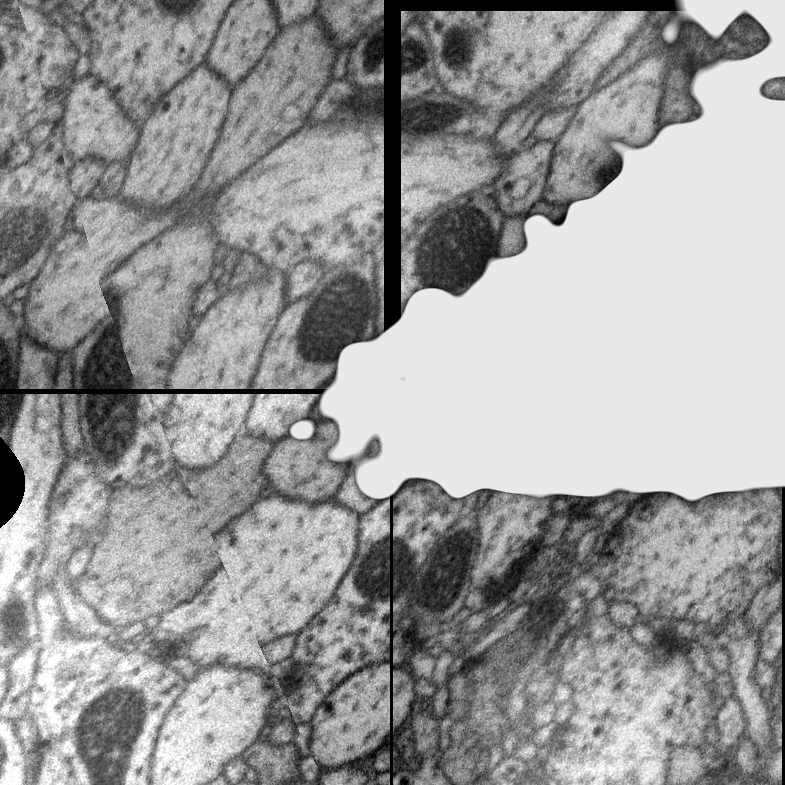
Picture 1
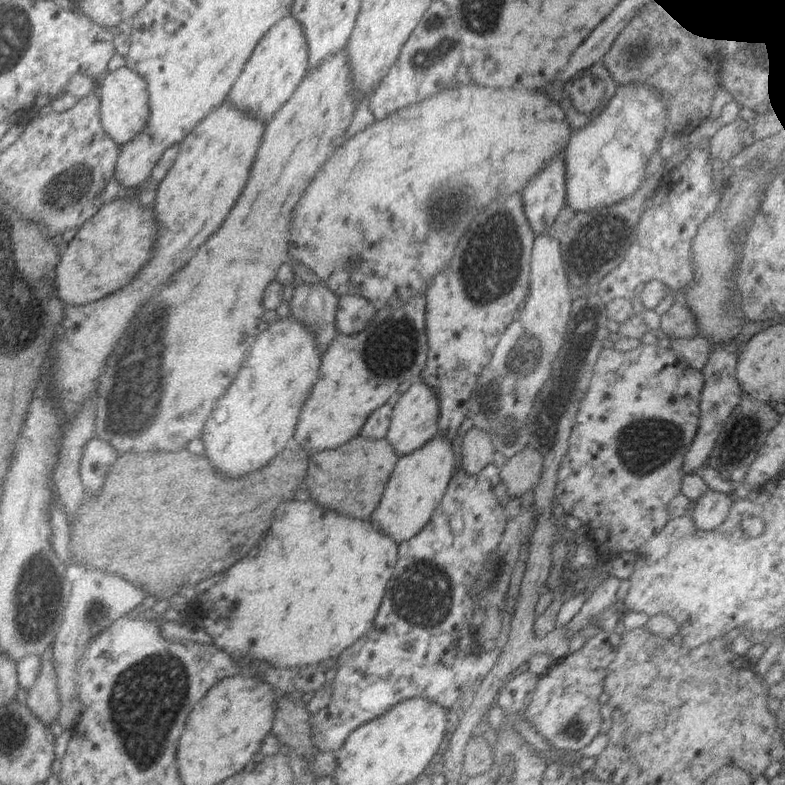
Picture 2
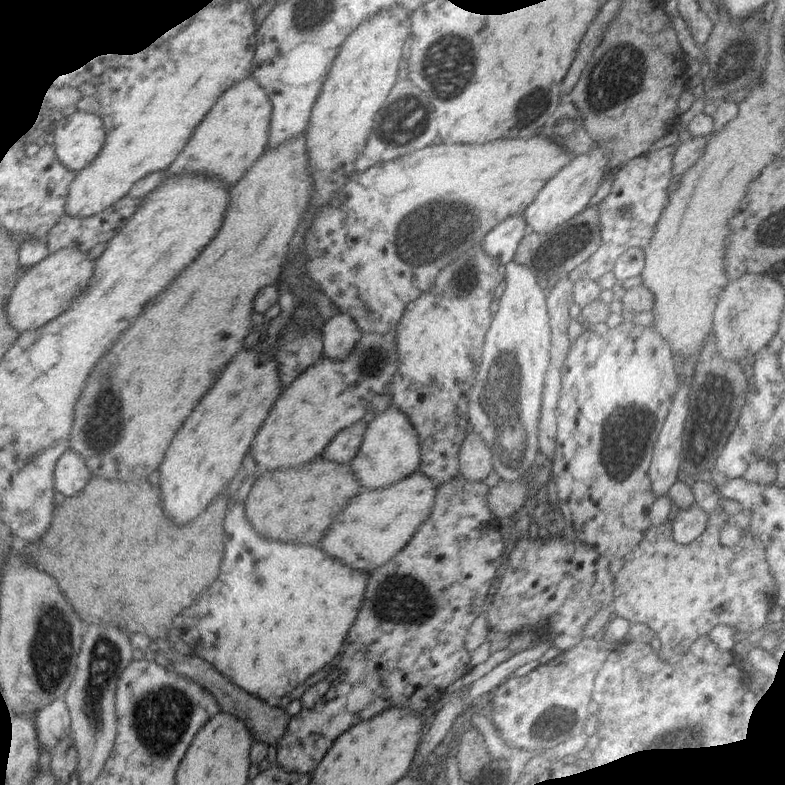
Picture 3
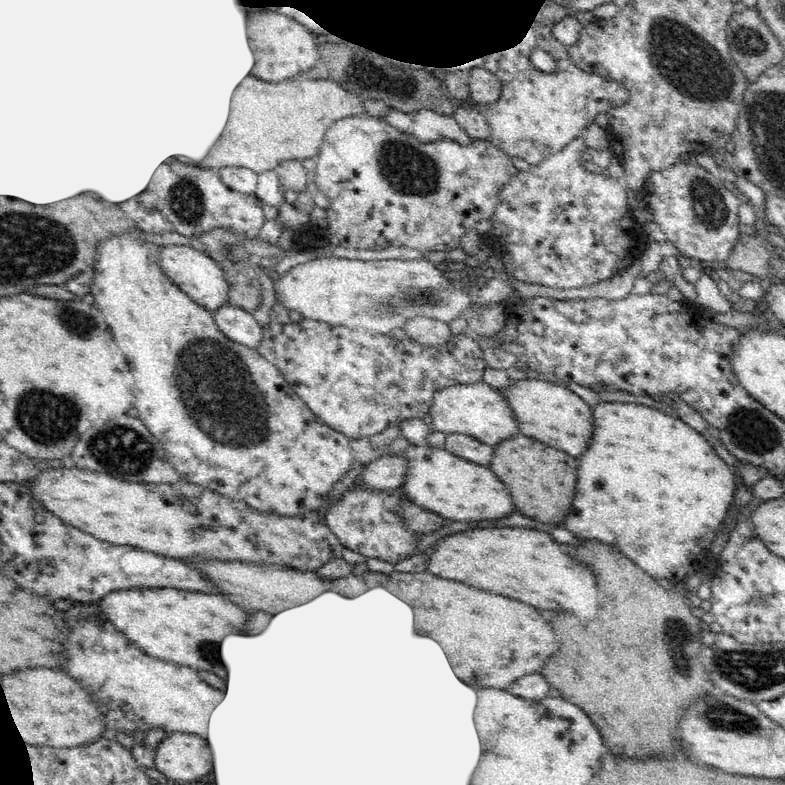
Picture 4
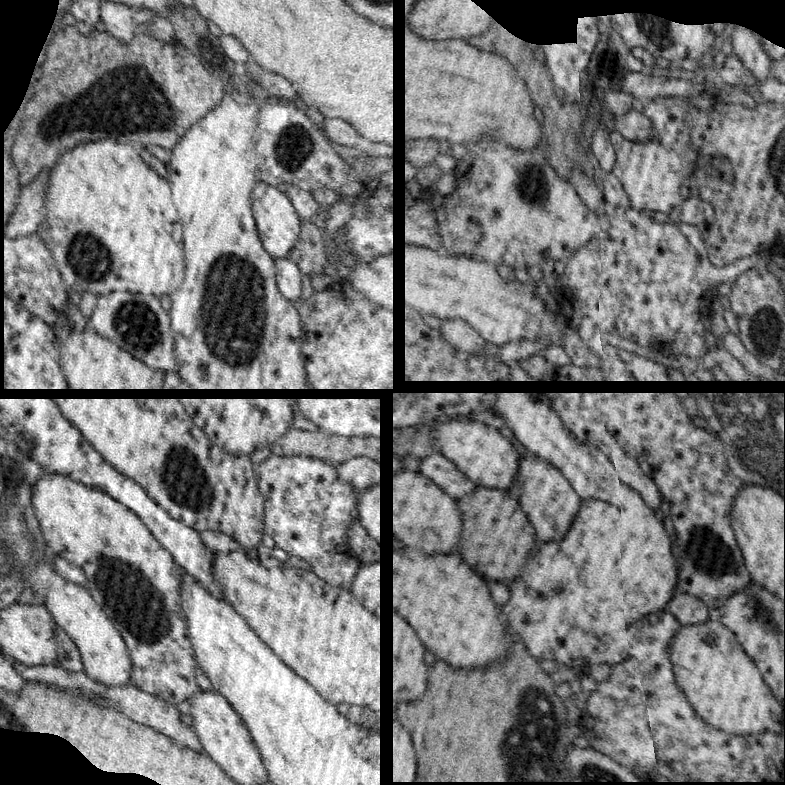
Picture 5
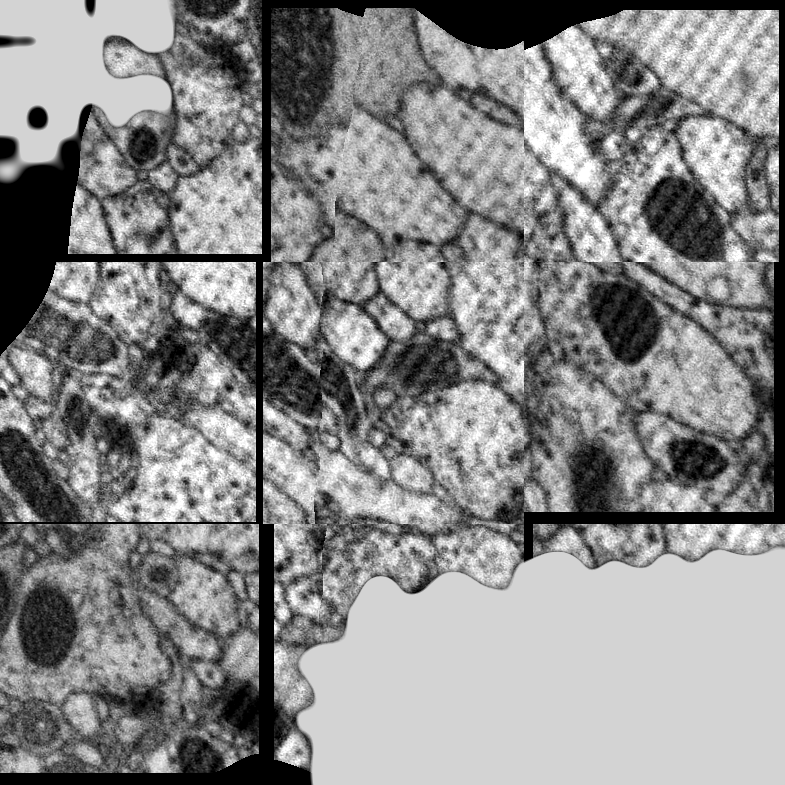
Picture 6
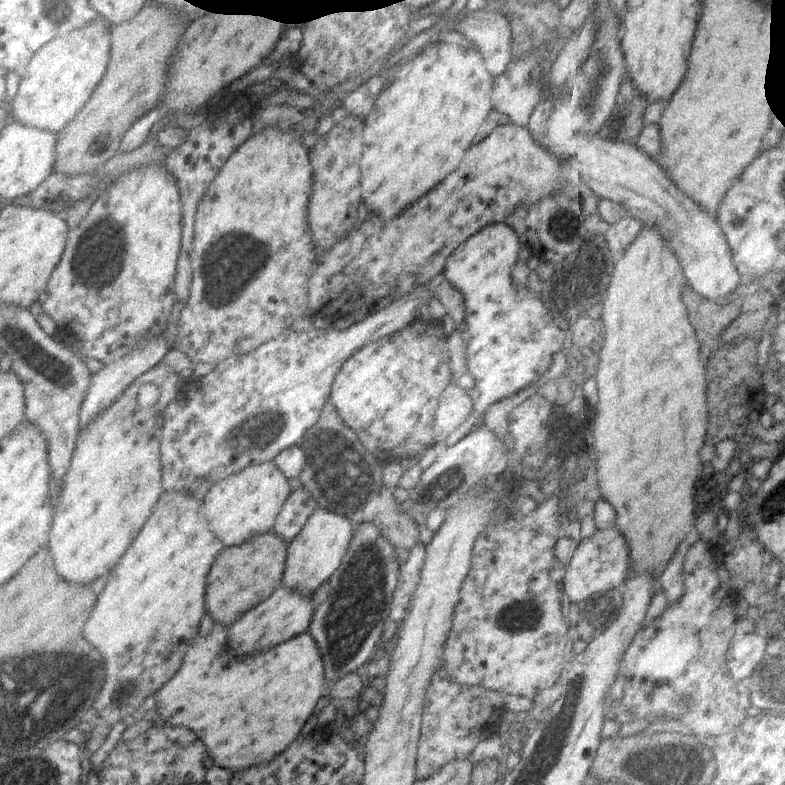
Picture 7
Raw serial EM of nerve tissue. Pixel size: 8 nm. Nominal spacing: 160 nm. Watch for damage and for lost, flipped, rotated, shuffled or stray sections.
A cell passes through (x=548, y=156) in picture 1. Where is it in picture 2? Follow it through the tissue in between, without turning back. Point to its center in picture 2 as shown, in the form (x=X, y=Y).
(x=542, y=202)

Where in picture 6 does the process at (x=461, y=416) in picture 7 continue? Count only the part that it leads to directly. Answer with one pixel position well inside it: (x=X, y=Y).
(x=405, y=471)

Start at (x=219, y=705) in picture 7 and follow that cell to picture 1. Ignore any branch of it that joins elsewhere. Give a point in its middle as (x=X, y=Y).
(x=270, y=570)

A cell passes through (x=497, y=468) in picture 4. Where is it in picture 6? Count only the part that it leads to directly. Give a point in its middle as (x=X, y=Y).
(x=351, y=256)

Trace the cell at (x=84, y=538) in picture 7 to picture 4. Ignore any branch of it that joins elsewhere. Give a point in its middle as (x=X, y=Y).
(x=444, y=627)

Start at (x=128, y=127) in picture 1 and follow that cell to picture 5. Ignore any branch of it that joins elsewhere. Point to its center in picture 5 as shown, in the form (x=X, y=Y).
(x=24, y=632)

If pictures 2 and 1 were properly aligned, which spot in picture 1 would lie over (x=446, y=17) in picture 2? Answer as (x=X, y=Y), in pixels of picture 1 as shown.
(x=421, y=52)

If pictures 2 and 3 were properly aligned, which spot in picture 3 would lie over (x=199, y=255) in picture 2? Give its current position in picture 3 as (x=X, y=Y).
(x=170, y=271)

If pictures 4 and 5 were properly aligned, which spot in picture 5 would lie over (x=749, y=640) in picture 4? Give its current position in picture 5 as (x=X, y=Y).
(x=597, y=752)

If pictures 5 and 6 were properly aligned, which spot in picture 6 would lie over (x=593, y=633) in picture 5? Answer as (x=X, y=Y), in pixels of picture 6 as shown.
(x=257, y=176)

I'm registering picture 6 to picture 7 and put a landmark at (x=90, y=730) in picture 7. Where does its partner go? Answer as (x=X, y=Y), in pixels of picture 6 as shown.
(x=244, y=68)

